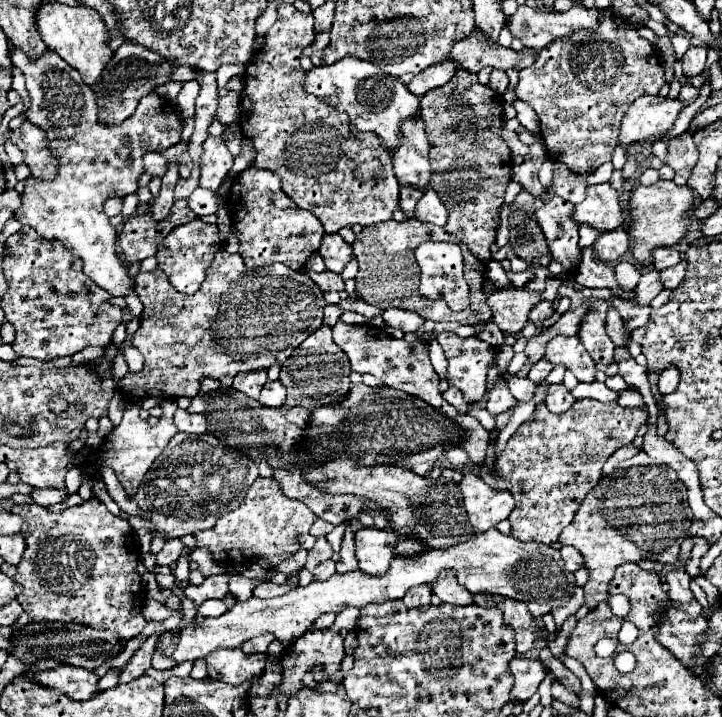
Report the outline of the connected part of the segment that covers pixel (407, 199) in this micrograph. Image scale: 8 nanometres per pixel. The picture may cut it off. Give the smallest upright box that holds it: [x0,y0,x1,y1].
[399,186,423,218]

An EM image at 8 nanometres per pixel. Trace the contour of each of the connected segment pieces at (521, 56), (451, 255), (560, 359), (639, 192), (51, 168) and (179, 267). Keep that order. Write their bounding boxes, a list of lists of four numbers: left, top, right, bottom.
[[451,30,533,72],[415,242,469,312],[545,336,595,382],[629,182,693,264],[11,120,57,180],[157,218,223,294]]

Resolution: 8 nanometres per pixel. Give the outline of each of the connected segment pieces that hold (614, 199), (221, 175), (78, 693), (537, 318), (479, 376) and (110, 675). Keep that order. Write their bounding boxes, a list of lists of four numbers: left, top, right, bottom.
[[571,182,623,232],[199,136,233,192],[23,664,97,700],[529,302,553,324],[437,332,495,404],[98,668,120,691]]

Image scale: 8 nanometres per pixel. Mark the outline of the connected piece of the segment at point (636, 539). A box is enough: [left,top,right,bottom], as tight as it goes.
[559,452,694,608]

